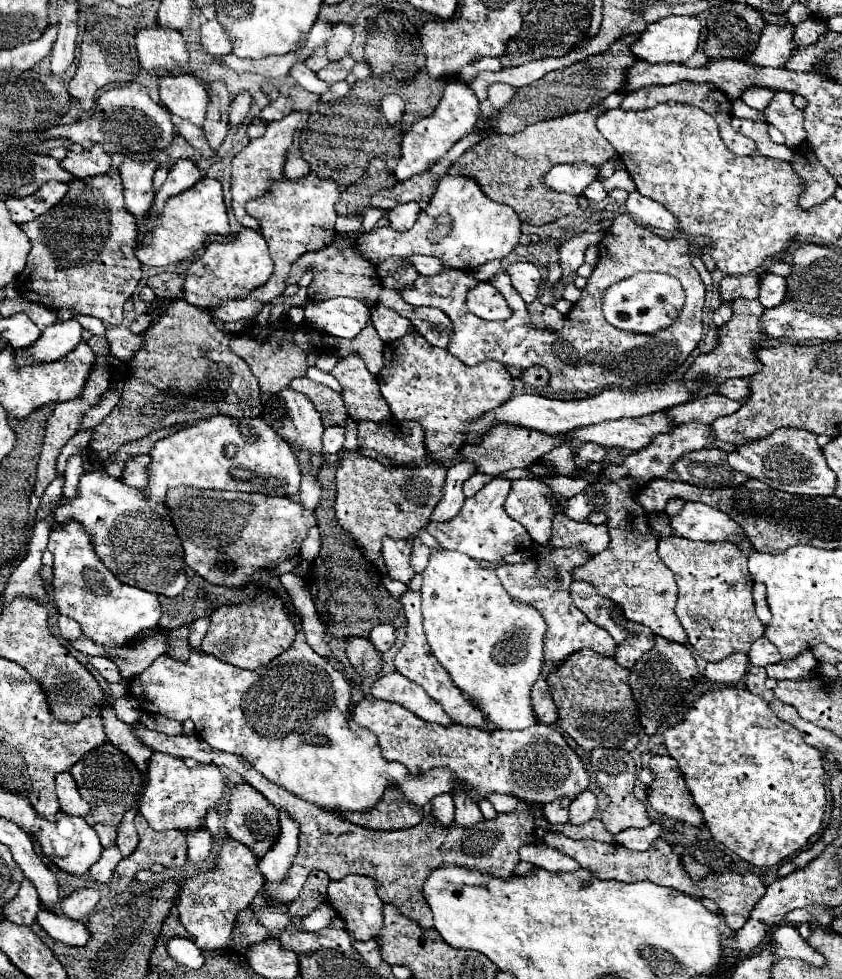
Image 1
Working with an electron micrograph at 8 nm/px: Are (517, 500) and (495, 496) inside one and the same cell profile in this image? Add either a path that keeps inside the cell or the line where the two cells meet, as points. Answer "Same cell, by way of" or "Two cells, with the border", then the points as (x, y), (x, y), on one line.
Two cells, with the border (511, 482), (509, 495), (504, 503), (504, 511), (523, 526), (528, 535), (534, 540), (535, 545)

